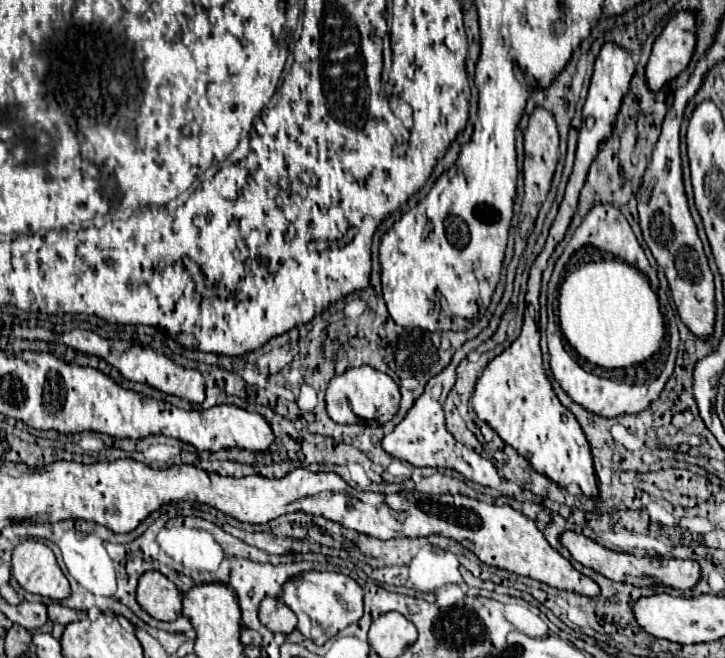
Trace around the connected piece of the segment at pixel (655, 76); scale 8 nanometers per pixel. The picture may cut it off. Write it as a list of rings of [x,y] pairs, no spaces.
[[[678,12],[662,30],[662,34],[656,38],[654,46],[652,46],[652,54],[648,58],[646,64],[646,84],[650,86],[650,90],[658,92],[662,90],[662,86],[670,80],[674,80],[690,62],[690,56],[694,52],[694,44],[696,44],[696,22],[694,22],[694,14],[692,12]]]

